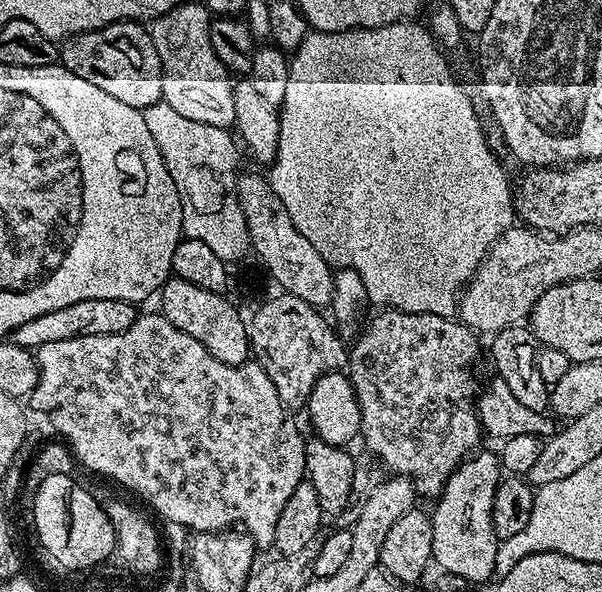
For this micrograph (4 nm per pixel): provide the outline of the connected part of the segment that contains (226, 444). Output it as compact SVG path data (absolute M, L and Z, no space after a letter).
M142 312L127 327L127 331L119 331L115 335L87 335L75 339L63 339L63 343L43 343L35 351L37 359L37 385L29 394L28 404L33 404L37 413L42 413L49 420L49 425L58 433L60 440L68 445L72 456L77 457L93 473L101 477L110 477L118 481L125 489L138 493L155 512L166 517L173 525L182 525L193 533L219 533L243 527L253 539L258 550L269 549L275 539L275 523L279 519L287 499L291 499L291 491L306 480L305 476L305 443L306 438L293 425L285 425L287 410L275 391L275 383L271 383L271 375L263 371L256 359L244 361L241 365L219 363L199 339L191 339L187 331L179 331L175 323L168 321L160 312Z

